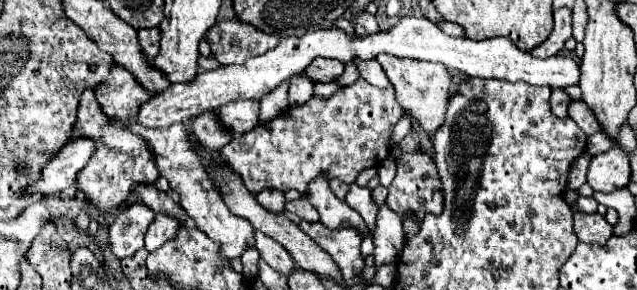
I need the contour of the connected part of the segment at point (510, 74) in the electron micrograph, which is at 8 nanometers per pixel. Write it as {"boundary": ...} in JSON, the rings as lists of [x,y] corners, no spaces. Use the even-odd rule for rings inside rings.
{"boundary":[[[405,16],[387,32],[375,32],[369,36],[349,36],[345,30],[329,28],[307,32],[305,36],[297,38],[281,38],[281,42],[263,56],[255,56],[245,64],[237,66],[221,66],[213,72],[201,72],[193,82],[187,84],[173,84],[163,94],[153,96],[145,102],[139,110],[139,122],[147,128],[167,128],[171,124],[183,122],[191,130],[191,118],[199,116],[205,110],[219,108],[233,100],[255,98],[261,100],[267,92],[275,90],[283,80],[303,72],[317,56],[323,58],[337,58],[343,64],[355,60],[373,60],[379,54],[391,54],[397,58],[411,58],[411,60],[425,60],[425,62],[441,62],[447,68],[465,72],[467,76],[477,78],[499,78],[507,82],[523,80],[535,86],[551,86],[551,88],[565,88],[579,82],[579,64],[569,56],[553,56],[553,58],[535,58],[529,52],[517,50],[517,46],[507,38],[489,38],[489,40],[469,40],[469,38],[453,38],[443,34],[435,24],[425,18]]]}

